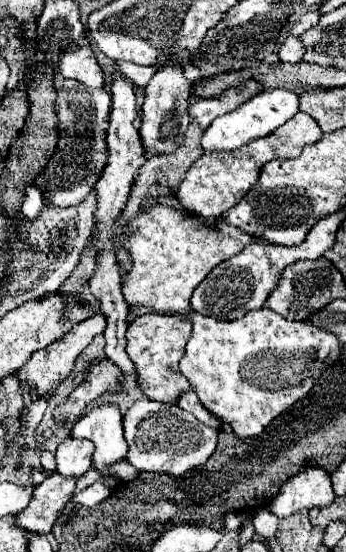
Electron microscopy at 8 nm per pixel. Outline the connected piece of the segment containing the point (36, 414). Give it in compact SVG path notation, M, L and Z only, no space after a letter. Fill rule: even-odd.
M39 397L37 401L27 403L27 409L23 409L23 413L21 413L21 423L25 423L25 431L23 431L23 435L25 435L25 441L27 441L27 445L29 445L31 449L35 447L35 443L33 443L35 427L37 427L39 421L43 419L43 413L45 413L47 405L49 405L49 399Z

